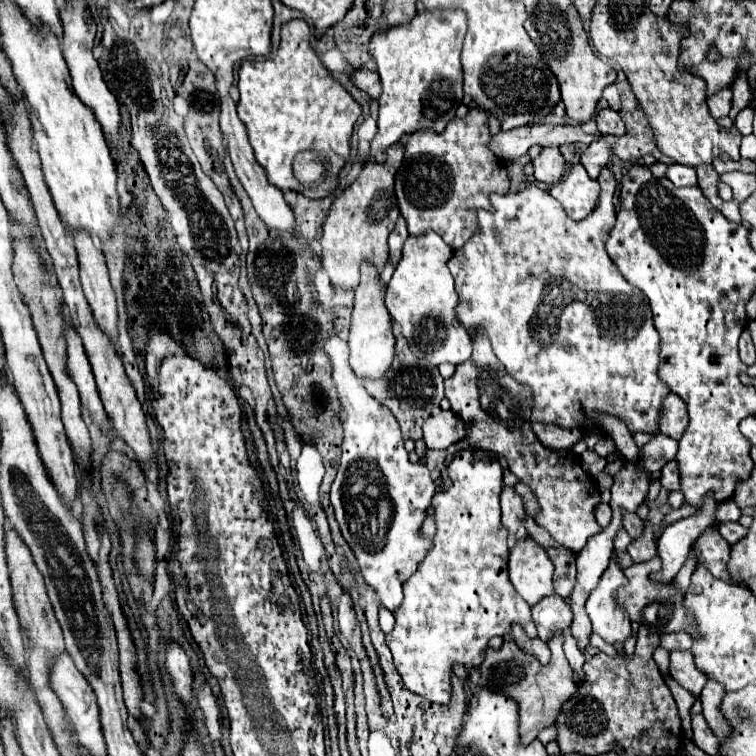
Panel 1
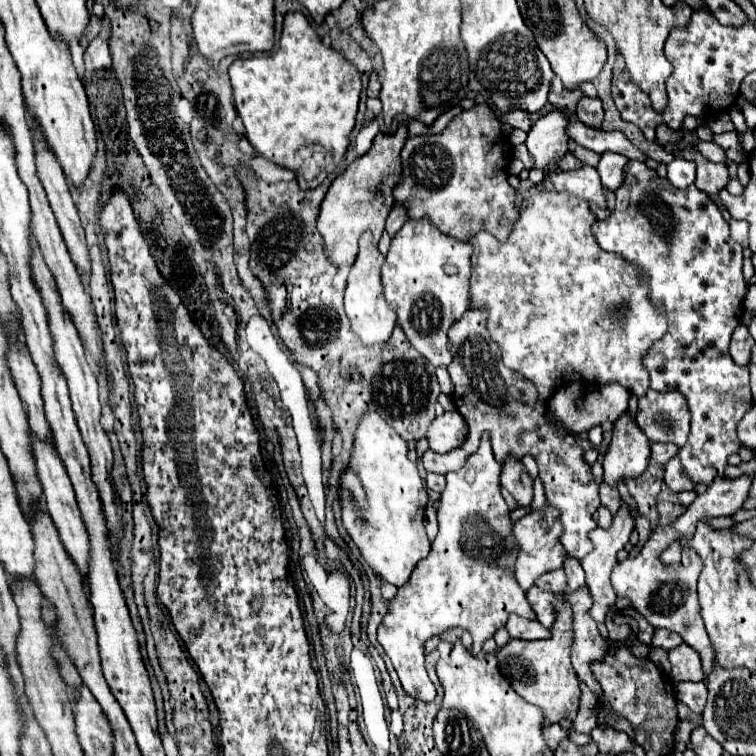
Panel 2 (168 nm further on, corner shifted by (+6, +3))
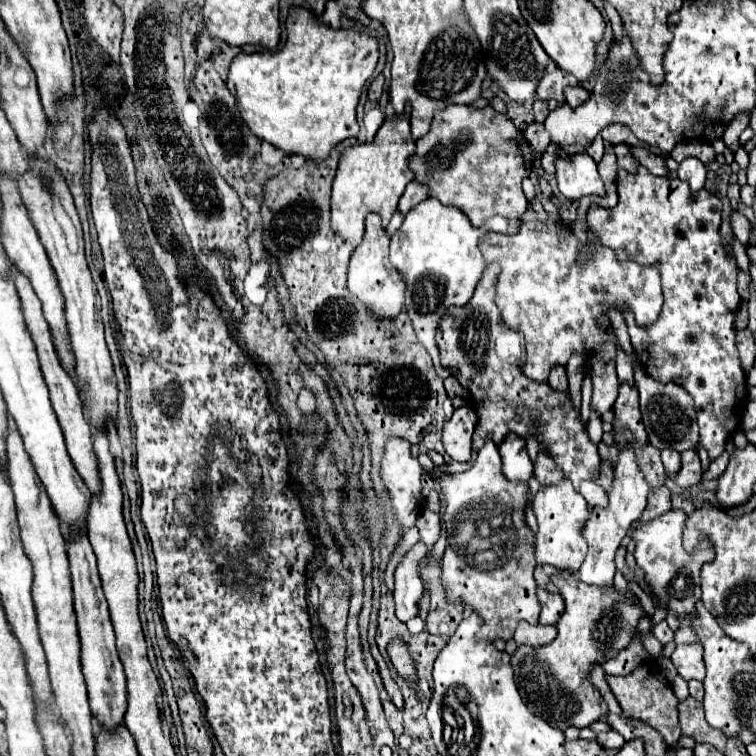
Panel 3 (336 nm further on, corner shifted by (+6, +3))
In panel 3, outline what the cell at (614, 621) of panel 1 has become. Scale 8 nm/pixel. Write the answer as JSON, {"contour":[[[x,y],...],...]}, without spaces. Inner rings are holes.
{"contour":[[[625,444],[623,450],[619,452],[619,458],[613,466],[613,490],[607,492],[609,504],[605,508],[595,506],[589,520],[587,520],[587,528],[585,528],[585,538],[589,544],[589,552],[585,556],[583,566],[579,568],[579,578],[585,584],[595,584],[595,586],[609,586],[613,582],[615,576],[615,552],[623,540],[623,536],[627,534],[627,530],[631,528],[631,524],[635,520],[641,518],[641,512],[647,506],[647,494],[649,494],[649,484],[637,464],[635,452],[631,448],[631,444]]]}

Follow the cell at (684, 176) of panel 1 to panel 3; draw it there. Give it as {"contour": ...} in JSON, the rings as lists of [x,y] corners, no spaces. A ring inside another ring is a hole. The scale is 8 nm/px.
{"contour":[[[685,158],[679,166],[679,178],[689,182],[691,190],[701,190],[707,180],[707,168],[699,158]]]}

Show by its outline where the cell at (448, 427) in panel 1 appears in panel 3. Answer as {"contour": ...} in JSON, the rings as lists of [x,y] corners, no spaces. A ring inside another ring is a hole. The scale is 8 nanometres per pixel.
{"contour":[[[463,404],[453,412],[443,428],[443,444],[447,454],[457,462],[471,460],[471,436],[477,426],[477,412],[471,404]]]}

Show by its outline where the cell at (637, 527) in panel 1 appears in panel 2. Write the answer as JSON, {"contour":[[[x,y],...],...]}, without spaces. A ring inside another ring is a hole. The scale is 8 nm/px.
{"contour":[[[605,482],[599,486],[599,496],[601,496],[601,504],[605,504],[609,508],[611,514],[617,514],[617,510],[621,508],[621,496],[617,490],[609,488]]]}

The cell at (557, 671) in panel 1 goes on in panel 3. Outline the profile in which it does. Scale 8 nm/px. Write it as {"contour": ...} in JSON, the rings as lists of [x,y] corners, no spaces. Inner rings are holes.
{"contour":[[[555,572],[553,582],[561,588],[561,596],[565,598],[565,612],[557,622],[557,638],[541,648],[519,646],[519,650],[511,656],[511,664],[519,692],[533,714],[543,714],[535,704],[533,694],[565,694],[565,698],[551,698],[545,704],[549,708],[549,714],[545,714],[547,722],[559,730],[567,730],[569,726],[585,728],[607,714],[601,694],[589,682],[589,674],[595,666],[615,658],[629,646],[635,636],[635,628],[643,618],[643,608],[635,596],[629,598],[615,586],[595,588],[569,572]]]}

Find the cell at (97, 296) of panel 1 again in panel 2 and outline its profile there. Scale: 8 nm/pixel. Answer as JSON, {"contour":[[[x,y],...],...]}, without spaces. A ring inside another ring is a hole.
{"contour":[[[35,142],[35,162],[37,162],[37,176],[41,178],[41,184],[47,192],[47,198],[49,198],[49,204],[55,212],[55,218],[57,218],[57,224],[63,232],[63,238],[65,238],[65,244],[69,248],[69,254],[71,254],[71,260],[77,268],[81,268],[85,274],[91,274],[91,258],[89,258],[89,248],[87,248],[87,242],[85,242],[85,230],[81,226],[81,220],[79,220],[79,214],[77,214],[77,206],[71,198],[71,190],[69,190],[69,184],[61,172],[61,168],[57,168],[57,160],[53,160],[53,156],[49,156],[49,152],[41,152],[41,144]]]}

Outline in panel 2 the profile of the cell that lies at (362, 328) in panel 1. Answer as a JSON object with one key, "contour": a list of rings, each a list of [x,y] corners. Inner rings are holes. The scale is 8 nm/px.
{"contour":[[[365,232],[359,238],[359,256],[355,264],[351,266],[349,280],[347,280],[347,290],[345,290],[345,312],[351,322],[351,330],[359,336],[359,340],[365,346],[373,344],[383,344],[391,338],[391,332],[395,328],[395,316],[389,304],[385,304],[385,298],[381,296],[381,266],[383,266],[383,254],[373,246],[371,242],[371,232]]]}

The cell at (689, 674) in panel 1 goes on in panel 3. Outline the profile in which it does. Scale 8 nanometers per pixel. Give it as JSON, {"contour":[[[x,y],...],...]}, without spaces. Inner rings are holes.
{"contour":[[[699,642],[677,646],[671,654],[671,660],[677,672],[685,680],[703,680],[705,678],[705,664],[703,664],[703,648]]]}

